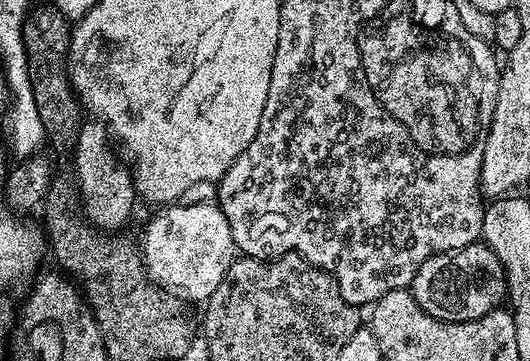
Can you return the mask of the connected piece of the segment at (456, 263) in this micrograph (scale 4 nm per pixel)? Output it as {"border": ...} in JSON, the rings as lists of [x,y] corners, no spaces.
{"border":[[[477,241],[457,251],[443,251],[427,259],[412,279],[410,290],[414,301],[418,301],[420,308],[430,313],[430,317],[447,323],[465,323],[497,310],[505,302],[508,282],[504,266],[496,254],[487,243]]]}

